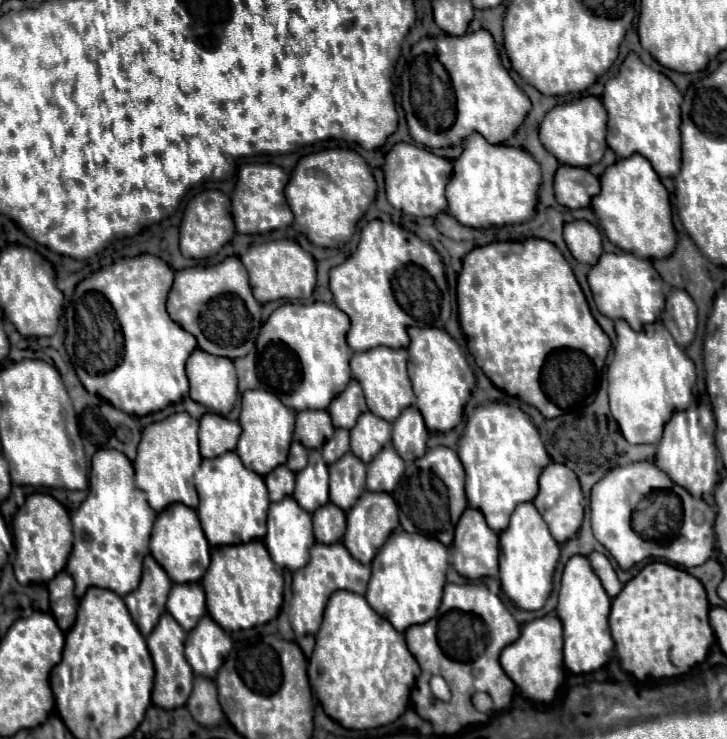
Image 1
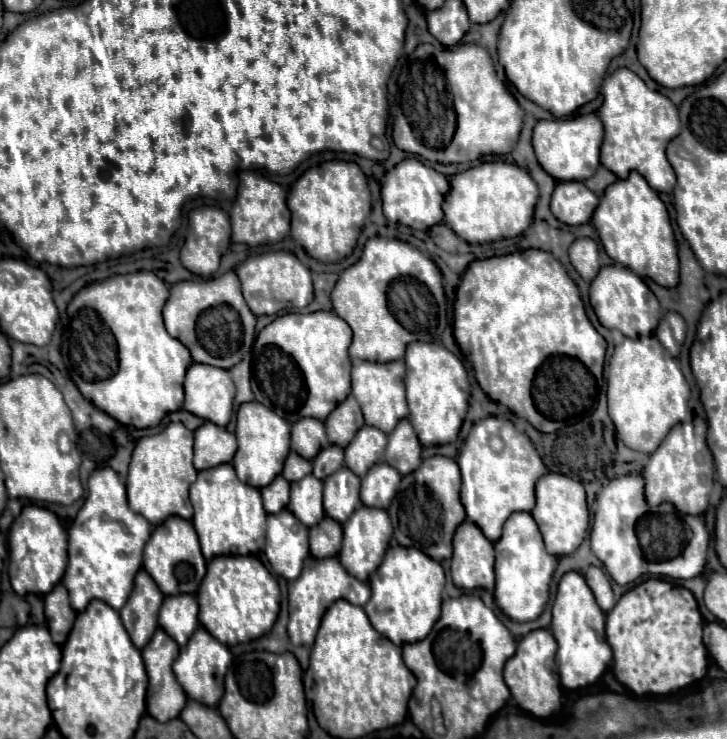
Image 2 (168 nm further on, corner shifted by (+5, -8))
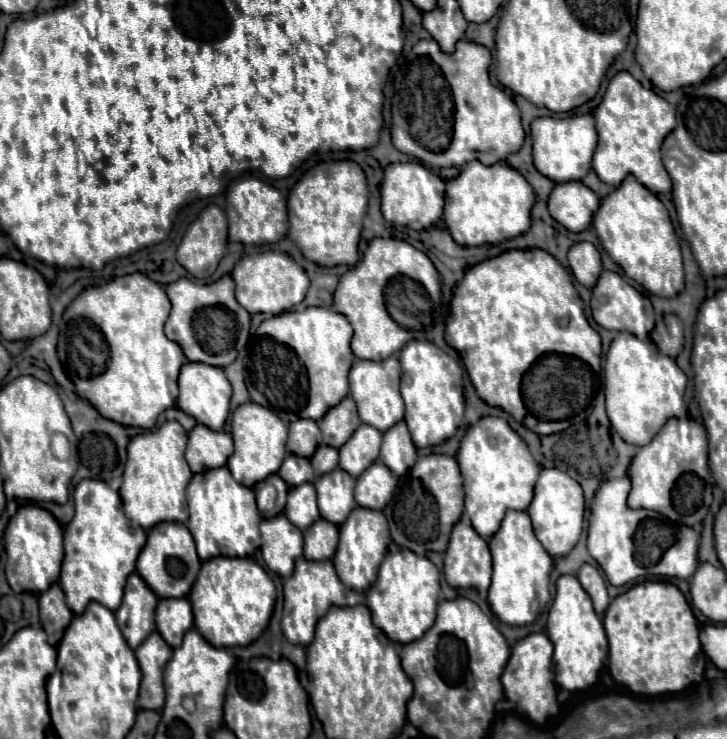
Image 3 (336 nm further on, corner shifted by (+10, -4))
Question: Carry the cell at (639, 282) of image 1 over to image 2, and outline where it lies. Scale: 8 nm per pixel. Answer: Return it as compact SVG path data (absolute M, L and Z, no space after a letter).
M602 266L598 276L590 282L590 304L608 330L620 330L628 338L650 336L660 320L660 304L646 282L626 266Z

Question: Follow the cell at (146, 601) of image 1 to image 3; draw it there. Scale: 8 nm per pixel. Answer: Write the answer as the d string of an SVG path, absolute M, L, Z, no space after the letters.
M133 572L129 576L127 586L125 586L125 596L121 608L115 612L119 630L127 644L135 650L149 632L155 630L155 606L157 606L157 596L149 590L149 586Z

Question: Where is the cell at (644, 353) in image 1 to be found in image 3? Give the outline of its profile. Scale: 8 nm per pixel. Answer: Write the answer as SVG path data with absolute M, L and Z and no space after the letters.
M619 332L617 338L611 342L611 348L609 348L607 358L605 358L607 416L611 420L611 426L617 430L617 434L627 444L645 446L661 430L661 426L665 424L667 418L671 418L671 416L683 418L685 416L685 412L687 412L685 402L683 402L685 384L687 384L687 376L683 374L683 370L675 364L673 358L657 352L657 346L653 342L643 342L643 340L639 340L637 336L629 334L629 332Z

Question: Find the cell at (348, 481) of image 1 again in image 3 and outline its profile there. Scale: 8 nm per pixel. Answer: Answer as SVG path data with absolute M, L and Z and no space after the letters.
M335 468L333 472L319 476L313 482L313 486L317 490L317 504L321 518L337 526L343 524L349 512L355 508L355 500L353 500L355 478L349 476L345 470Z

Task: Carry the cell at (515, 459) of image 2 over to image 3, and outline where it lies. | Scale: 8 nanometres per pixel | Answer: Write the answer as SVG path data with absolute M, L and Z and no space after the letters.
M487 416L473 424L461 440L457 462L465 478L465 514L479 536L489 540L499 530L507 510L527 510L531 504L533 484L537 482L541 466L519 434L511 430L507 420Z

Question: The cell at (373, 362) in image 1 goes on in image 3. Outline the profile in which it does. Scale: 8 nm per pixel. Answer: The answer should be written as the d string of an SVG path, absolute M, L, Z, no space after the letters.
M389 356L381 362L371 362L371 360L357 360L349 372L349 386L351 386L351 398L357 404L357 412L361 420L379 432L389 430L393 424L403 420L403 400L399 394L399 358Z

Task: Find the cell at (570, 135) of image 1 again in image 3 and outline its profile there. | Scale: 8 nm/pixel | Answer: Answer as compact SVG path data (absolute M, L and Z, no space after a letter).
M573 114L567 118L535 118L531 122L531 140L535 168L553 182L583 180L591 170L591 158L597 146L597 130L591 114Z

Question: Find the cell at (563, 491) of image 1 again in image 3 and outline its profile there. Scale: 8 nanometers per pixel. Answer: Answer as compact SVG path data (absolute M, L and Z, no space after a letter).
M543 468L535 484L535 496L531 506L527 508L527 514L533 522L535 536L539 538L539 542L543 544L543 548L549 552L551 558L565 556L573 550L583 530L583 512L585 512L585 500L579 482L557 468Z

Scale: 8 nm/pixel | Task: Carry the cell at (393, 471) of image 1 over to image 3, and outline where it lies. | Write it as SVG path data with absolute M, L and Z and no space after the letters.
M373 462L359 478L355 488L355 500L363 508L383 510L393 496L397 484L397 476L385 468L381 462Z

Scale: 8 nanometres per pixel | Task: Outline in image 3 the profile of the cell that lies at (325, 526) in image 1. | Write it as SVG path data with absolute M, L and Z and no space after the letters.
M327 520L313 522L303 533L303 554L307 560L331 560L337 550L337 526Z

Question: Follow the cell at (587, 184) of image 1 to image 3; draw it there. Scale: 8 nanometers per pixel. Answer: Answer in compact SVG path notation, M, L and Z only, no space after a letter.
M565 182L565 184L555 184L551 196L549 196L549 214L565 226L569 232L583 232L591 226L593 214L599 208L599 196L589 190L583 182Z

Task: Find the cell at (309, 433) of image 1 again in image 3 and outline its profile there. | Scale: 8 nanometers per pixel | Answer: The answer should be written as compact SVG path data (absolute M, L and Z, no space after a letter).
M295 420L289 424L289 440L287 440L287 450L291 454L311 458L313 452L317 450L321 442L321 430L317 422L313 420Z

